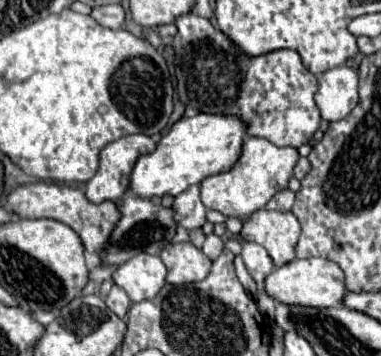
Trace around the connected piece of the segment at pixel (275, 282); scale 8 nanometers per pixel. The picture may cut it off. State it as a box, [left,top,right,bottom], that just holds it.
[264,257,346,307]

